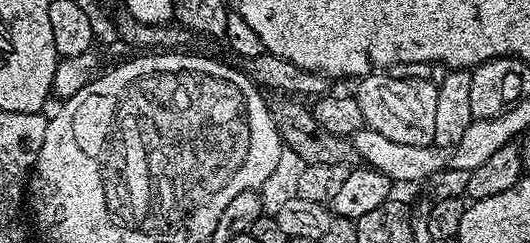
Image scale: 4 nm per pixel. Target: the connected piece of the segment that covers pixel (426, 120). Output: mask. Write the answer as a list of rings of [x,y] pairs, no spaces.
[[[373,71],[368,76],[359,78],[357,85],[360,86],[354,90],[354,96],[359,110],[362,111],[362,119],[367,128],[378,131],[378,135],[386,135],[386,139],[392,140],[393,143],[407,143],[410,147],[426,147],[433,144],[434,114],[438,103],[437,82],[435,80],[413,76],[400,78],[384,71]]]

